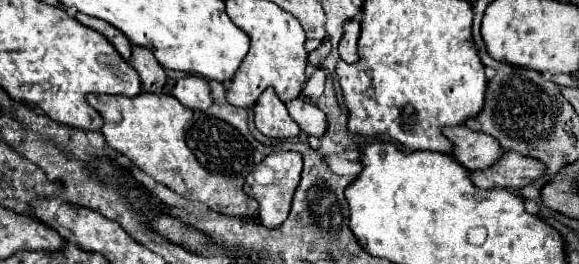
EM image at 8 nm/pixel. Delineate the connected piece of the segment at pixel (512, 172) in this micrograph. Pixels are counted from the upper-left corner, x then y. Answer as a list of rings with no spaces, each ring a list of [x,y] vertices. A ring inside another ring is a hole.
[[[505,151],[493,167],[485,171],[471,171],[471,181],[479,189],[521,189],[527,183],[539,179],[545,171],[541,161],[533,161],[529,157],[521,157],[519,153]]]

